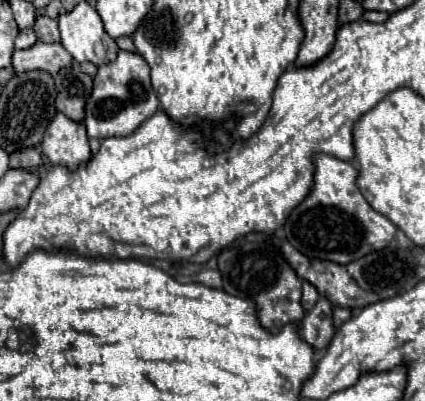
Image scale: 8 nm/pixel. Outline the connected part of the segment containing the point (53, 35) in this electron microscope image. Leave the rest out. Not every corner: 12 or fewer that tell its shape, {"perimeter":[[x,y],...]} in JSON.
{"perimeter":[[40,16],[34,32],[42,42],[60,42],[58,22]]}

